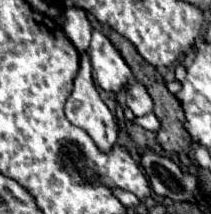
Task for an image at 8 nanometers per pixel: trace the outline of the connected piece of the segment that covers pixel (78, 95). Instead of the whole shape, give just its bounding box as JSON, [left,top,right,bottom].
[65,51,119,153]

